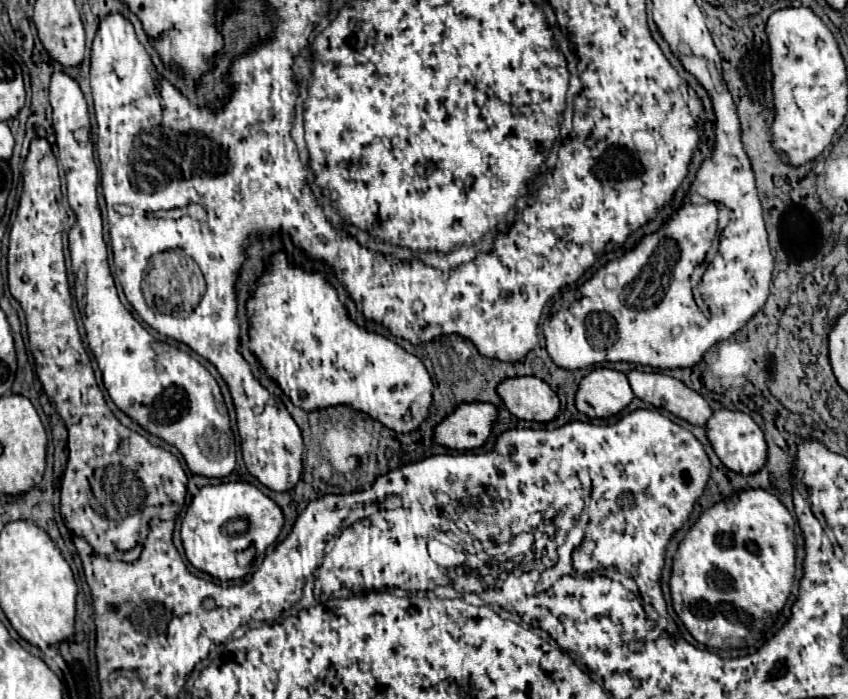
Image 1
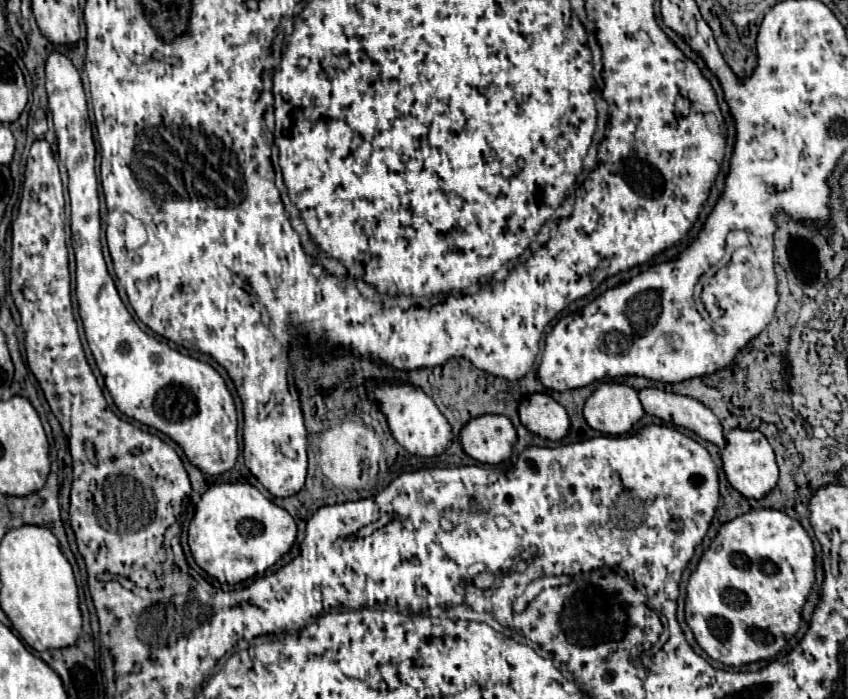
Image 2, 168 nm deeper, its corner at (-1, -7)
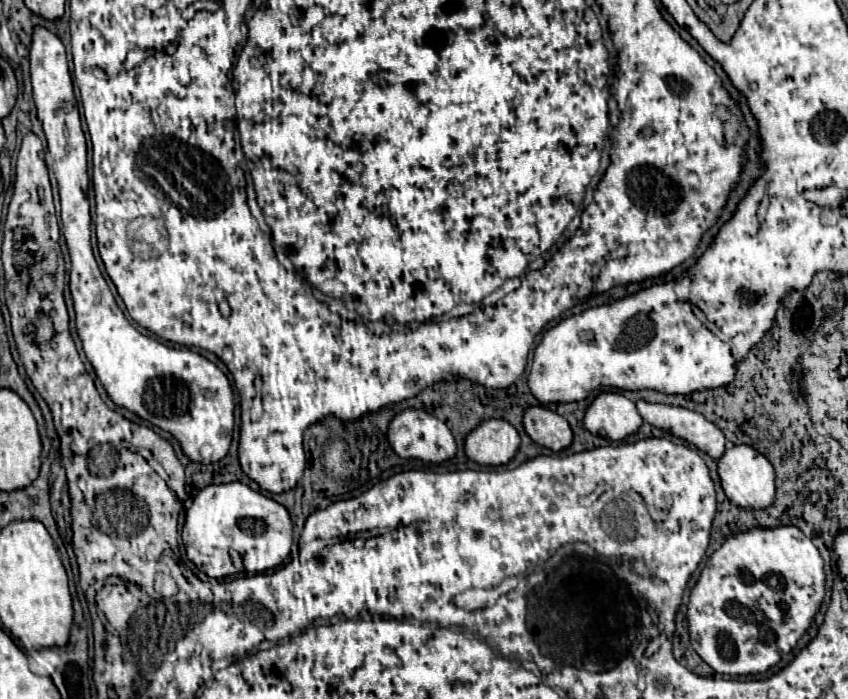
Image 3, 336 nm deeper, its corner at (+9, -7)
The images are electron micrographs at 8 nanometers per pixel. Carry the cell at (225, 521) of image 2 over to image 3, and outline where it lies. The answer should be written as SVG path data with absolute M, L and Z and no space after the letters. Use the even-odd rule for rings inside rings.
M240 481L204 487L194 497L182 529L188 559L214 579L278 567L290 555L292 537L294 523L288 509Z

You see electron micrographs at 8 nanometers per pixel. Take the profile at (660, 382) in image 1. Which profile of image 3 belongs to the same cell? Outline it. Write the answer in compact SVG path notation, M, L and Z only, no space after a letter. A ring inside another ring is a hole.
M638 401L636 407L646 423L696 445L712 459L720 459L724 455L726 449L724 433L714 423L710 423L704 415L684 407L656 405L646 401Z

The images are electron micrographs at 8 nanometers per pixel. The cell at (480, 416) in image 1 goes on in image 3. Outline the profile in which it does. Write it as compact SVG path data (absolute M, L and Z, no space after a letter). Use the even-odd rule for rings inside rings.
M488 419L466 437L466 455L480 465L504 465L518 447L518 431L504 419Z

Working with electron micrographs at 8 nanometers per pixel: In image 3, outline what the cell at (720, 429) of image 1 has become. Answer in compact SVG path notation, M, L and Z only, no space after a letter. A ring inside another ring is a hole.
M730 445L726 453L718 459L718 475L722 481L722 489L732 505L744 509L766 509L776 499L774 469L770 461L750 445Z

